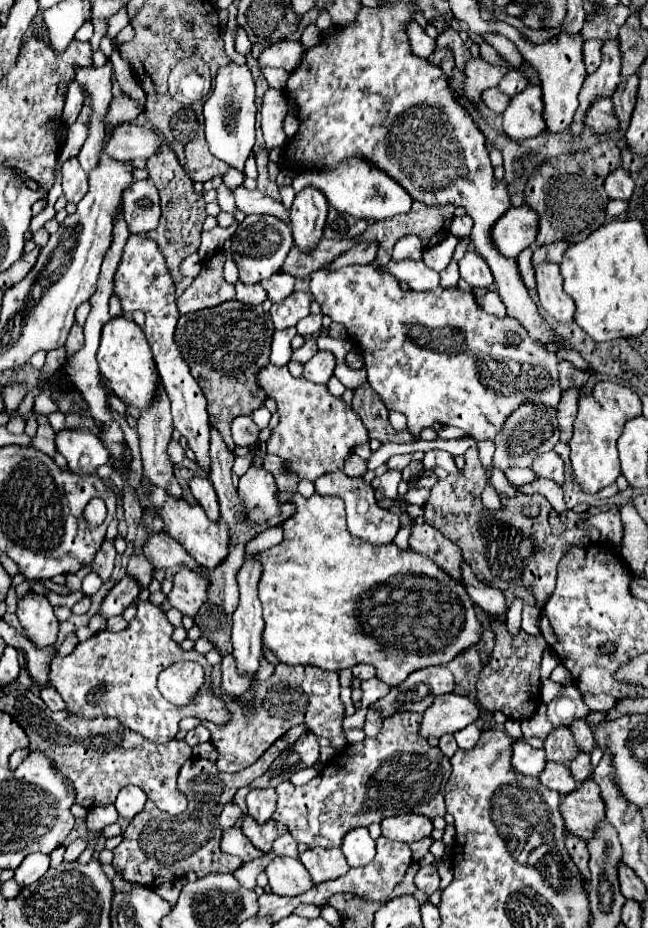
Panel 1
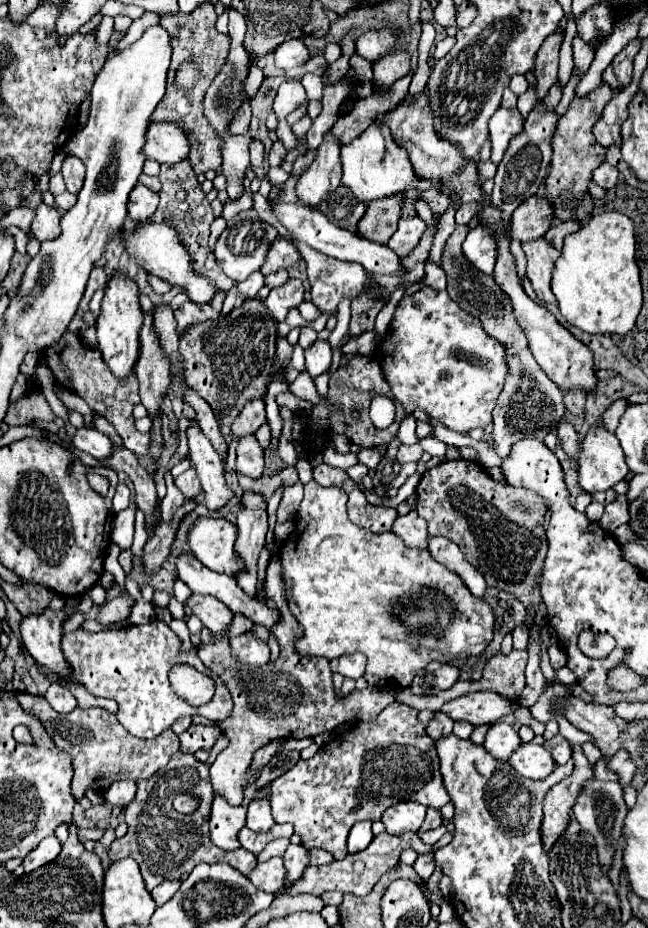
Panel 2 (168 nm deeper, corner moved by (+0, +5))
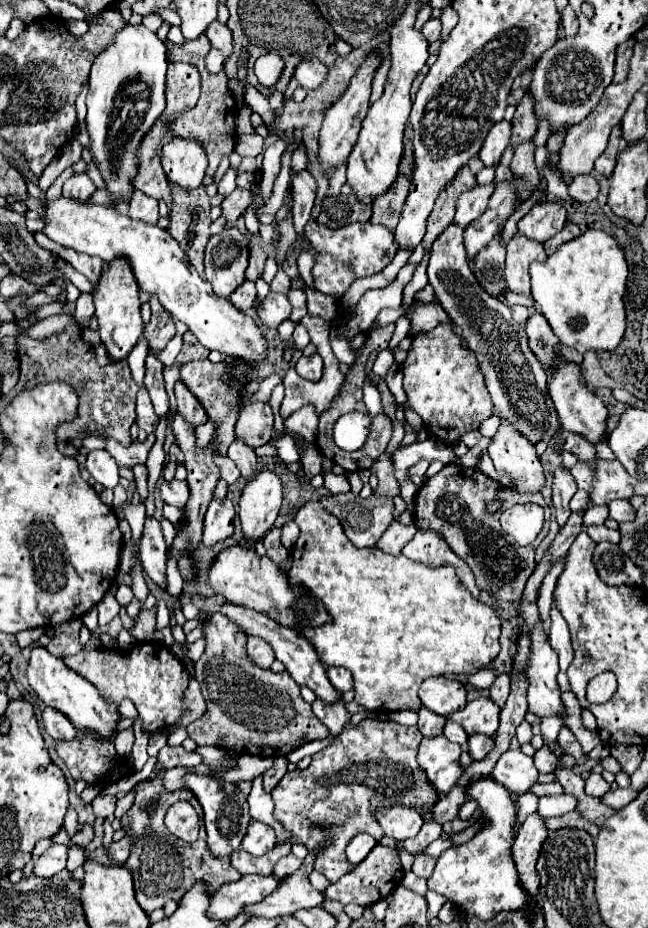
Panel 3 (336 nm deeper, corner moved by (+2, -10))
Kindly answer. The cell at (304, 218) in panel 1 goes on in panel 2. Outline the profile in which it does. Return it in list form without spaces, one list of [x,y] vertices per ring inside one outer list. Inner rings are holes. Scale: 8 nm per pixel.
[[[326,134],[322,146],[318,148],[316,160],[296,182],[296,196],[304,206],[318,208],[320,202],[340,186],[342,168],[338,164],[338,152],[340,146],[336,138]]]

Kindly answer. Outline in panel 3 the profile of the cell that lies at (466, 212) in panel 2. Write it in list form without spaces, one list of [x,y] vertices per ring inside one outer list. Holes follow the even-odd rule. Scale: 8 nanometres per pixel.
[[[476,183],[472,189],[466,189],[458,199],[456,199],[456,215],[454,215],[454,223],[460,227],[466,227],[470,221],[478,219],[488,205],[490,195],[494,193],[496,183],[488,183],[488,185],[480,185]]]

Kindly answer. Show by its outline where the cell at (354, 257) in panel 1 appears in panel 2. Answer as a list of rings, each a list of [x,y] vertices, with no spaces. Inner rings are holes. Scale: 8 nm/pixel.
[[[396,196],[394,200],[370,202],[366,214],[358,222],[356,234],[366,240],[372,240],[372,242],[386,244],[386,240],[390,240],[390,236],[396,230],[398,220],[400,220],[400,216],[398,216],[400,200],[402,200],[402,196]]]

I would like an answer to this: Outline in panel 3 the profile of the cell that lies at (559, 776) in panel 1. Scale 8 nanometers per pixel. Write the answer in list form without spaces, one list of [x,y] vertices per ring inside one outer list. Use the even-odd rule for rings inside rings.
[[[508,749],[494,765],[492,775],[496,783],[518,795],[524,795],[538,779],[532,757],[526,757],[520,749]]]

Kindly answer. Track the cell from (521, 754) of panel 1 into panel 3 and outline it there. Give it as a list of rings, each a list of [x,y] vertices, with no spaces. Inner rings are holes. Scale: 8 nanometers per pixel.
[[[468,735],[468,749],[470,749],[470,755],[472,759],[480,761],[484,759],[484,755],[494,747],[494,741],[492,737],[486,737],[486,735]]]

